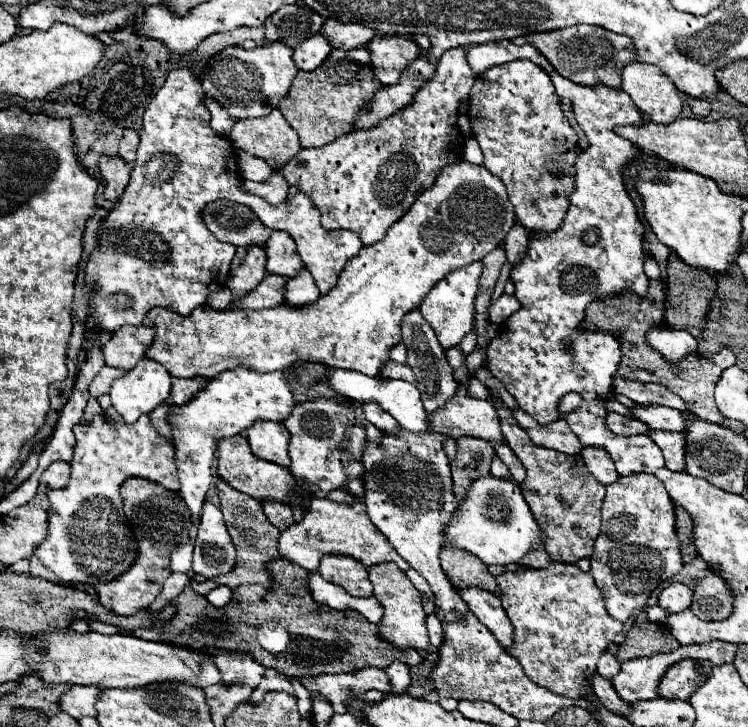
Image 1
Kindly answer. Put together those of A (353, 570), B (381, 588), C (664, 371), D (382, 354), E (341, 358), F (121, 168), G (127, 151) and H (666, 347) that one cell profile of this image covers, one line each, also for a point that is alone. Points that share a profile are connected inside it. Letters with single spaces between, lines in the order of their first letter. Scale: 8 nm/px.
A
B
C
D E
F
G
H

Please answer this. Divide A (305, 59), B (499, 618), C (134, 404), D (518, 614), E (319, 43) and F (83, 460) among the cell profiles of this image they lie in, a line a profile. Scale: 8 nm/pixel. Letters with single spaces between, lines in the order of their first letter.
A E
B
C
D
F

